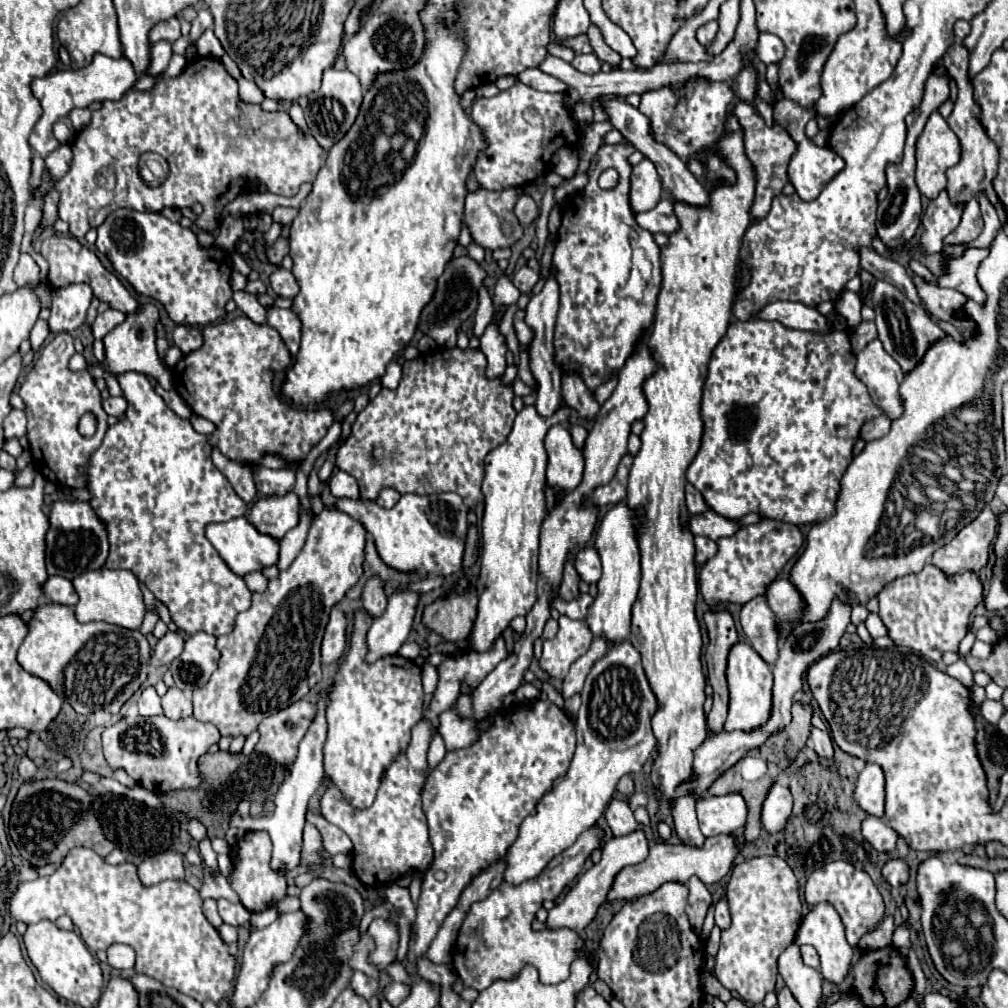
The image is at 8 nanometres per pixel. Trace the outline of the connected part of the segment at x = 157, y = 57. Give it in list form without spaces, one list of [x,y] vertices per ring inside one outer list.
[[[152,43],[152,63],[150,63],[150,69],[148,73],[162,73],[168,63],[170,63],[170,57],[172,57],[172,43]]]

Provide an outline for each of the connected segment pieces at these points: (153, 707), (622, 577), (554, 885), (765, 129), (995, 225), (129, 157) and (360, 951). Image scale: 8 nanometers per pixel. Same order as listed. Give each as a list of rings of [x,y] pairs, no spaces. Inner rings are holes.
[[[146,687],[138,699],[138,709],[140,715],[144,717],[152,717],[152,715],[162,715],[162,705],[160,705],[160,697],[156,693],[154,687]]]
[[[626,501],[616,503],[602,519],[596,531],[596,549],[602,559],[602,577],[598,581],[598,595],[588,609],[588,625],[594,635],[604,633],[606,639],[622,643],[630,631],[630,609],[636,601],[640,581],[640,547],[638,531],[646,525],[644,507],[630,507]]]
[[[592,827],[580,835],[580,839],[560,853],[548,867],[530,881],[524,881],[516,887],[502,883],[492,891],[492,895],[480,903],[474,903],[466,915],[452,953],[452,969],[462,979],[464,987],[482,991],[492,983],[492,979],[512,979],[524,965],[532,965],[540,973],[540,983],[556,985],[570,975],[570,963],[582,949],[582,937],[572,929],[560,931],[534,931],[532,919],[542,907],[542,901],[556,899],[568,883],[572,883],[582,871],[584,859],[598,847],[602,831]]]
[[[734,99],[730,115],[734,115],[738,119],[740,129],[746,137],[746,155],[754,167],[754,177],[756,177],[756,197],[754,197],[754,203],[750,207],[750,217],[752,217],[752,221],[760,221],[760,219],[764,219],[764,215],[768,215],[768,207],[770,207],[772,199],[776,195],[780,195],[784,185],[788,183],[786,169],[788,169],[792,155],[798,149],[798,143],[776,121],[772,127],[768,127],[766,121],[762,119],[762,115],[756,111],[756,107],[742,101],[742,99]]]
[[[980,193],[978,201],[980,201],[980,209],[982,209],[984,231],[982,231],[980,237],[978,237],[974,243],[970,243],[970,245],[974,245],[974,247],[988,247],[988,245],[992,243],[992,239],[996,237],[998,229],[1000,229],[1000,221],[998,221],[998,215],[996,215],[996,211],[994,211],[994,205],[990,203],[990,199],[988,199],[986,193]]]
[[[200,57],[186,65],[186,69],[174,77],[174,79],[162,79],[156,83],[156,87],[148,93],[140,91],[128,91],[118,101],[104,101],[102,109],[92,113],[92,121],[88,127],[84,127],[74,143],[72,143],[72,163],[68,173],[58,181],[82,181],[82,179],[96,179],[100,169],[114,167],[118,183],[126,187],[126,207],[138,209],[138,211],[154,211],[160,213],[164,207],[194,207],[200,203],[204,207],[204,213],[198,217],[198,225],[204,231],[218,229],[218,213],[228,205],[236,195],[240,195],[250,179],[262,181],[262,185],[276,195],[294,197],[298,193],[298,187],[304,181],[314,181],[320,167],[326,163],[326,151],[316,143],[312,135],[304,135],[286,113],[264,113],[258,105],[246,105],[238,99],[238,83],[232,79],[224,65],[218,59]],[[154,151],[166,157],[170,165],[168,179],[152,189],[142,183],[142,179],[136,173],[136,159],[140,153]]]
[[[364,935],[364,937],[358,941],[356,949],[354,949],[350,967],[352,967],[352,971],[364,971],[366,975],[378,977],[378,971],[376,971],[374,967],[370,967],[370,963],[368,963],[368,947],[372,947],[372,941]]]

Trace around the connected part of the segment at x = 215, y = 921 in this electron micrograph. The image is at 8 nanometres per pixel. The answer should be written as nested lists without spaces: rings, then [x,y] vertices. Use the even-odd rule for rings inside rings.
[[[206,899],[206,901],[204,901],[204,907],[202,907],[202,911],[204,911],[206,919],[208,919],[208,921],[210,921],[214,927],[218,927],[218,925],[222,923],[222,919],[220,919],[220,915],[218,915],[216,901],[214,901],[214,899]]]

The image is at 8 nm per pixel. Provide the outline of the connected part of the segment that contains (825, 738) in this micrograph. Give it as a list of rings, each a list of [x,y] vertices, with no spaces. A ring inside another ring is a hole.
[[[812,729],[812,735],[810,735],[812,743],[814,743],[814,751],[824,757],[824,759],[834,759],[834,743],[832,743],[832,737],[830,733],[826,731],[820,731],[820,729]]]

